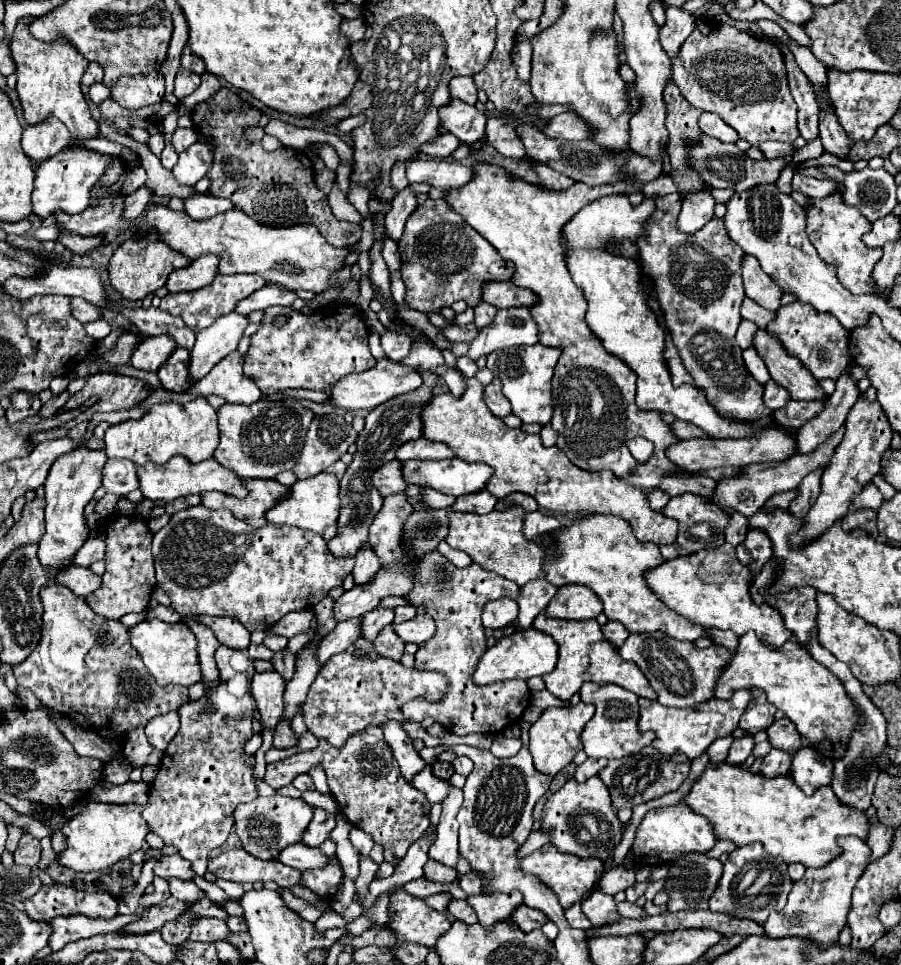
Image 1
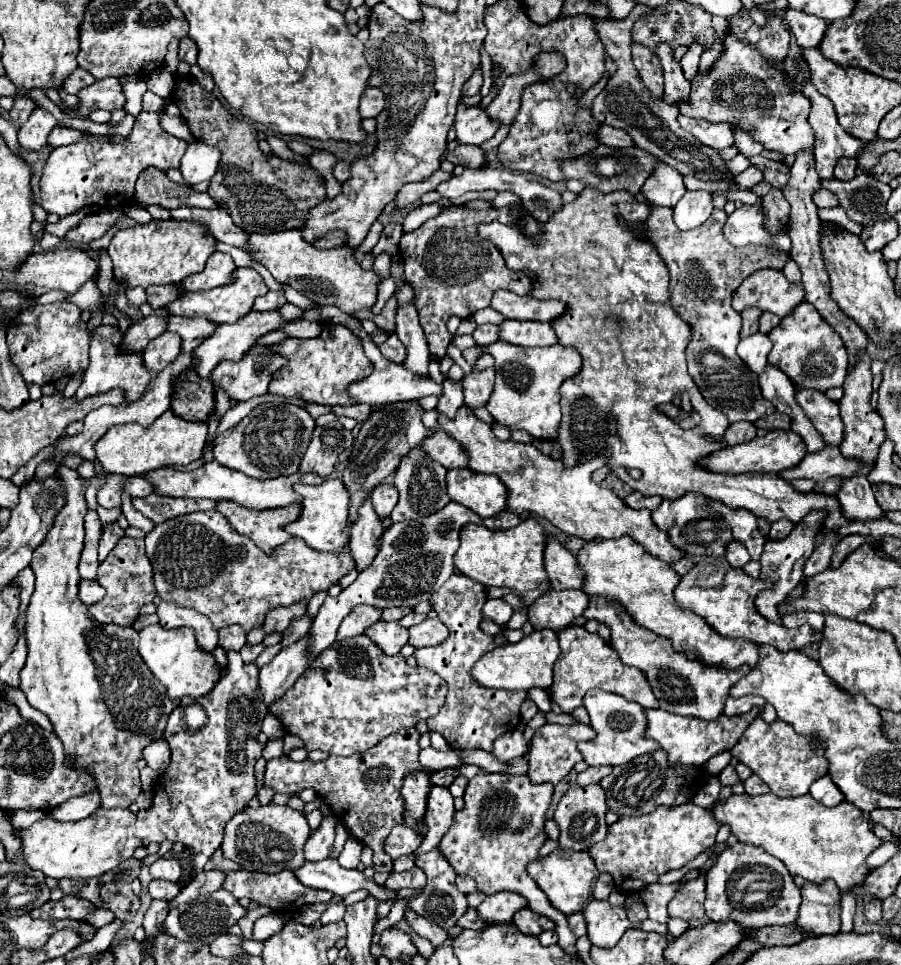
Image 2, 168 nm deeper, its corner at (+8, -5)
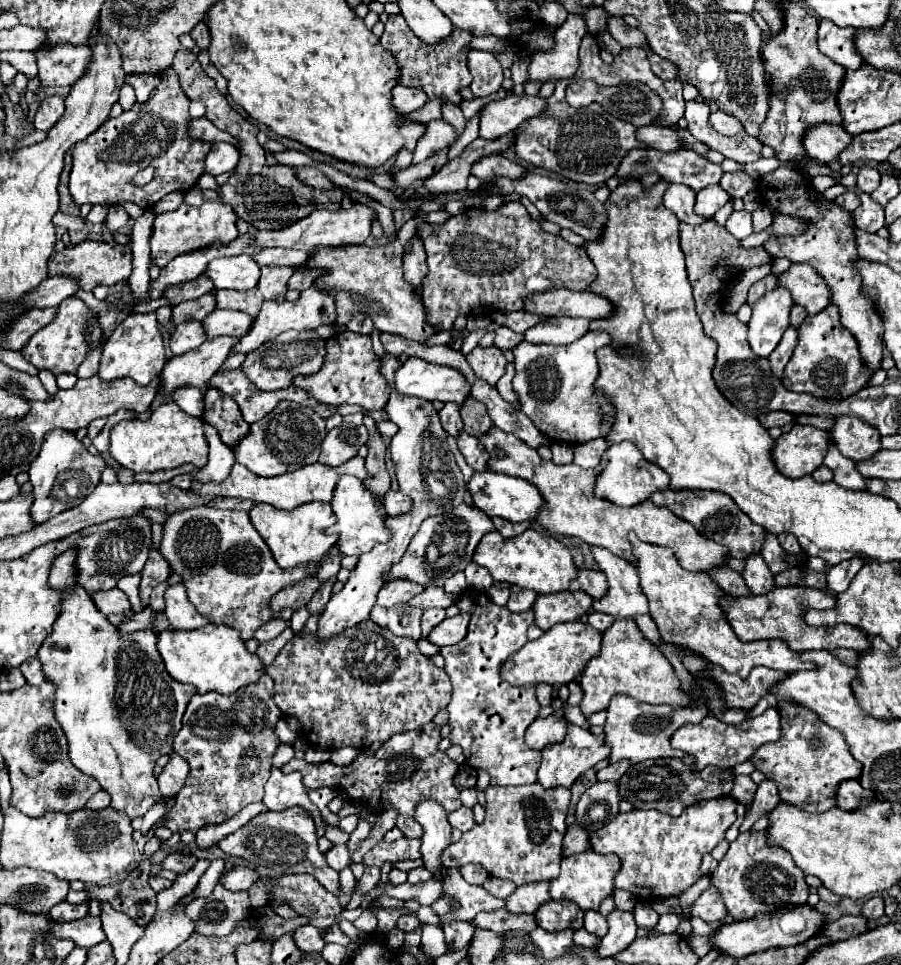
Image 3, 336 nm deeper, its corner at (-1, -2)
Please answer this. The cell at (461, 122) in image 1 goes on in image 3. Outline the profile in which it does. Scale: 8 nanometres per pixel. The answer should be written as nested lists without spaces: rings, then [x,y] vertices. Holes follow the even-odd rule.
[[[509,95],[499,101],[489,101],[479,111],[479,137],[499,139],[505,133],[515,131],[525,119],[531,119],[545,107],[545,99]]]

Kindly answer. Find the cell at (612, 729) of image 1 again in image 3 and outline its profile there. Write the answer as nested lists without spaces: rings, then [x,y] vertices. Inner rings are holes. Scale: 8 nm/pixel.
[[[623,693],[613,695],[607,707],[607,721],[605,721],[605,745],[611,749],[609,763],[617,763],[621,759],[639,763],[645,759],[659,759],[659,757],[683,757],[685,753],[671,749],[669,737],[685,723],[701,723],[701,719],[707,713],[709,711],[701,709],[701,705],[695,709],[679,707],[675,715],[675,709],[669,705],[641,703],[641,723],[639,723],[639,703]]]

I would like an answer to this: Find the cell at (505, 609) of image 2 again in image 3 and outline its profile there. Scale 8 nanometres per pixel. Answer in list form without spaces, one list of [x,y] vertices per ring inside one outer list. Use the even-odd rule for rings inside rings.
[[[513,589],[511,591],[511,597],[509,597],[509,603],[507,603],[507,609],[513,611],[513,613],[523,613],[523,611],[529,611],[533,601],[535,601],[537,593],[529,591],[529,589]]]

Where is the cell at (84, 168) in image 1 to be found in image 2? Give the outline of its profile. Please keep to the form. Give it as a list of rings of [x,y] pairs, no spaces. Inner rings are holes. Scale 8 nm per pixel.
[[[140,112],[136,116],[130,136],[122,144],[116,144],[112,140],[104,140],[104,142],[82,140],[82,142],[54,148],[46,162],[44,176],[40,180],[42,208],[58,216],[74,214],[84,206],[122,208],[128,202],[132,202],[134,182],[142,170],[150,166],[160,168],[162,172],[170,168],[178,168],[186,152],[186,146],[188,142],[178,140],[160,128],[158,114]]]

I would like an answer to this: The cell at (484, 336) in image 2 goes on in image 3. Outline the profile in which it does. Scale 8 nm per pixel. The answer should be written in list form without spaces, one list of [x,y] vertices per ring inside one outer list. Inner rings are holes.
[[[499,327],[495,331],[495,345],[499,349],[513,349],[513,345],[521,343],[523,341],[523,335],[521,333],[515,333],[511,331],[509,327]]]

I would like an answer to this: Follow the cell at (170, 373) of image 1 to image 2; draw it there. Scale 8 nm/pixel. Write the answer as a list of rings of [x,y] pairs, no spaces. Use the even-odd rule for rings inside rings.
[[[186,370],[176,382],[172,410],[178,416],[184,416],[184,420],[208,422],[214,408],[216,402],[214,402],[212,382],[196,376],[194,370]]]

